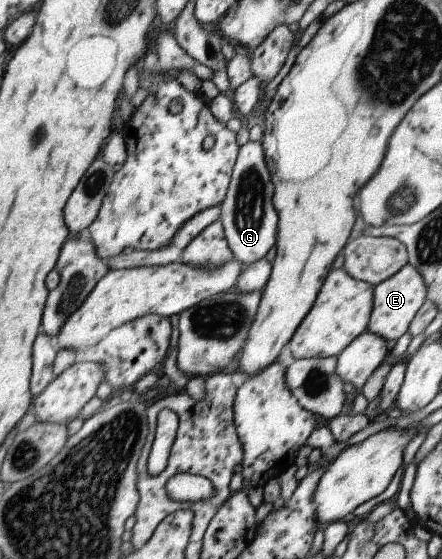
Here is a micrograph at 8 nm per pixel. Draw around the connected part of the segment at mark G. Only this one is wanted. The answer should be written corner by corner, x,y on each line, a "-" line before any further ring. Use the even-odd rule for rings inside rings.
248,140
238,147
219,219
234,259
243,267
259,261
275,245
278,217
272,206
273,184
264,160
261,142

